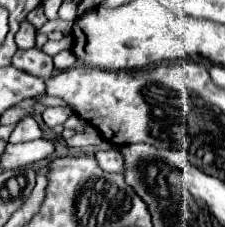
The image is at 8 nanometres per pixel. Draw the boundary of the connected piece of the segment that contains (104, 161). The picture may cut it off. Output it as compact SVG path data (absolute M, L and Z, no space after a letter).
M109 150L109 152L97 152L95 154L99 166L105 170L105 172L125 172L125 164L123 164L123 156L121 152L117 150Z

